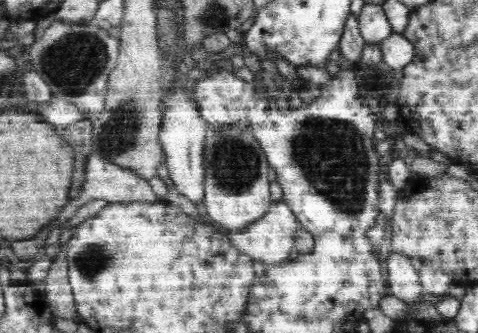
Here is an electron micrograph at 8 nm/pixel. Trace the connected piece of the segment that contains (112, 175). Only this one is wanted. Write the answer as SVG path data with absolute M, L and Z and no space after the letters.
M92 153L87 160L85 182L81 187L82 189L78 201L70 201L70 203L68 203L68 209L64 209L64 213L60 213L58 219L68 219L68 217L72 217L74 211L76 211L78 207L94 199L105 199L106 201L109 201L109 203L133 201L154 203L159 201L156 193L152 190L148 179L140 176L140 173L134 172L134 170L130 168L116 165L114 162L109 162L100 155L94 153Z

